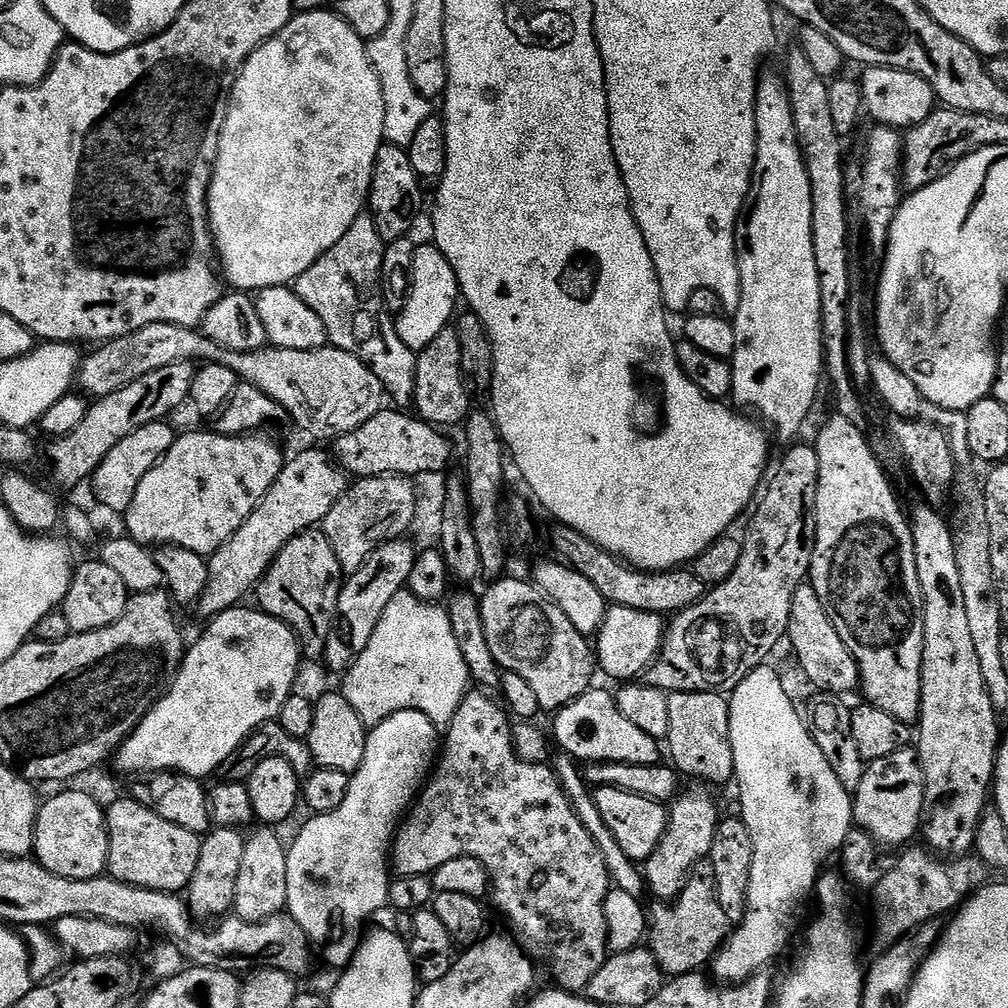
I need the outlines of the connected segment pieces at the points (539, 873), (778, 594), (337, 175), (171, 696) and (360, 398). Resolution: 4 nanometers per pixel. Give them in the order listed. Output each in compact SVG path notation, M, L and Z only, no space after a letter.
M480 690L469 691L465 695L464 701L458 706L454 718L446 725L446 735L442 740L442 751L439 753L434 765L434 771L431 773L430 779L425 783L418 799L407 813L406 819L401 823L396 839L392 841L390 864L397 877L423 876L435 872L438 866L442 866L442 862L450 862L454 858L462 858L463 856L474 858L488 873L490 897L492 896L493 902L500 907L501 914L508 919L508 924L513 928L511 931L514 933L520 947L537 965L545 964L548 967L549 974L556 979L553 981L565 992L580 994L587 989L590 978L594 978L594 974L608 961L610 955L606 914L604 913L604 900L610 891L608 864L604 861L604 856L600 853L595 838L588 833L587 826L580 821L579 814L572 809L572 804L568 801L568 796L564 793L559 778L547 768L549 766L547 763L532 764L517 754L516 746L512 742L513 725L508 724L508 720L510 721L509 713L499 703L496 705L488 696L491 695Z
M796 442L791 445L792 448L780 460L780 465L776 468L776 473L767 481L766 487L763 489L762 495L759 497L758 503L755 505L756 517L748 524L748 533L742 536L744 549L742 550L742 558L738 558L738 567L735 568L734 574L730 574L730 578L726 578L726 582L715 585L705 595L703 600L691 605L679 614L671 617L670 623L667 625L664 633L664 645L660 648L660 655L656 657L656 661L646 673L646 683L655 688L662 689L663 692L718 692L721 694L731 694L742 682L742 678L749 676L756 668L761 667L765 663L764 660L776 647L787 637L787 624L790 620L790 608L794 599L794 590L799 584L805 583L809 579L812 570L812 546L813 537L816 535L816 487L818 486L818 454L815 447L811 443L800 444Z
M324 11L293 15L282 31L250 54L248 61L237 72L232 94L228 97L228 113L216 151L212 180L208 183L208 226L223 279L227 283L229 280L233 289L245 294L256 294L262 288L278 288L295 282L303 272L310 270L310 266L314 266L314 262L318 262L322 254L326 254L326 250L330 250L330 246L334 246L334 242L338 242L338 238L342 238L342 234L346 234L346 230L350 230L370 200L374 162L378 158L378 150L385 143L383 119L386 117L386 107L383 106L382 88L378 74L368 61L366 41L335 11Z
M237 606L220 612L218 615L211 617L207 621L208 629L201 634L196 640L196 645L189 647L185 651L184 659L180 662L180 671L176 674L176 679L172 681L170 687L165 691L164 695L153 704L151 710L142 718L142 722L138 727L128 735L128 739L120 745L115 753L116 768L120 772L148 772L147 774L157 774L164 772L172 772L175 770L179 775L191 776L195 778L205 778L217 771L224 762L235 751L241 748L245 740L254 732L263 727L269 721L275 721L282 710L282 702L286 702L286 698L292 695L292 686L295 682L295 675L298 673L302 665L302 649L300 642L296 638L292 628L285 624L283 620L279 620L276 616L270 616L267 612L259 607L244 608L245 606Z
M152 323L150 326L124 335L122 338L107 341L91 352L93 353L89 357L87 355L81 361L80 371L77 373L77 383L79 388L81 387L86 392L85 395L95 399L105 397L106 394L116 393L130 382L137 381L138 378L145 377L146 374L153 373L154 370L161 369L163 366L173 365L176 361L186 361L188 363L221 364L234 370L234 374L243 383L254 384L266 394L270 394L288 411L288 415L293 421L296 419L298 427L305 428L310 435L317 436L320 440L335 442L340 437L358 430L358 426L370 422L370 418L374 418L374 414L383 412L386 408L384 382L377 378L375 372L364 361L358 359L353 352L347 352L335 346L325 346L316 352L286 350L275 346L265 346L258 349L257 352L235 352L218 346L218 342L206 338L197 329L178 327L176 324Z

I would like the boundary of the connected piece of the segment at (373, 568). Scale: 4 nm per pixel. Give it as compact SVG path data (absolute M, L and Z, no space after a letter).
M408 538L388 540L374 549L366 558L364 565L345 579L322 657L325 667L331 673L345 673L362 651L366 650L386 606L390 604L390 598L405 591L417 553L417 546L412 545Z

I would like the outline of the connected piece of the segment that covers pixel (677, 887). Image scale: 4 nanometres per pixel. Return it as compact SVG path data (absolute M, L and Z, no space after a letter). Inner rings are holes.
M681 791L671 801L668 814L668 825L650 858L643 861L644 880L648 888L660 900L675 901L684 891L684 886L692 875L697 864L707 861L712 855L712 847L716 841L716 831L720 828L722 813L716 804L704 792Z

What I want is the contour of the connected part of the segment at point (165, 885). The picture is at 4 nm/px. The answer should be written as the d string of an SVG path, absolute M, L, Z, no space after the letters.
M136 798L116 800L106 808L108 825L107 875L157 894L183 893L191 884L198 858L201 837L182 826L168 822Z

